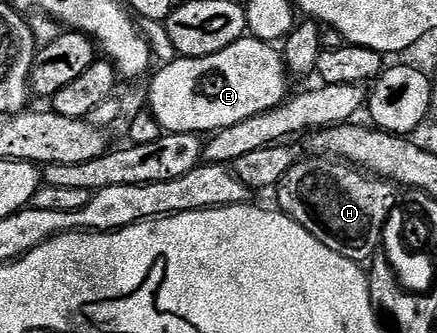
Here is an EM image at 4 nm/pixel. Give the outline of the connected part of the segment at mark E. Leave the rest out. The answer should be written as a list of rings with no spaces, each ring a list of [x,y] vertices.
[[[251,36],[242,37],[230,44],[230,48],[222,48],[222,52],[210,56],[177,56],[159,69],[147,83],[147,109],[156,123],[170,134],[208,136],[222,128],[230,128],[230,124],[272,110],[290,94],[290,74],[285,69],[281,51],[273,43]]]

